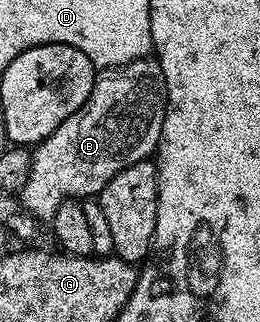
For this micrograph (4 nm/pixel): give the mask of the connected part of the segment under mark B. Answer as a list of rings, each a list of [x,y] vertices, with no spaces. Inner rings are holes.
[[[151,56],[97,76],[86,103],[32,149],[30,179],[18,194],[27,213],[37,222],[51,222],[64,201],[95,198],[118,171],[149,160],[160,142],[165,104],[164,72]]]

